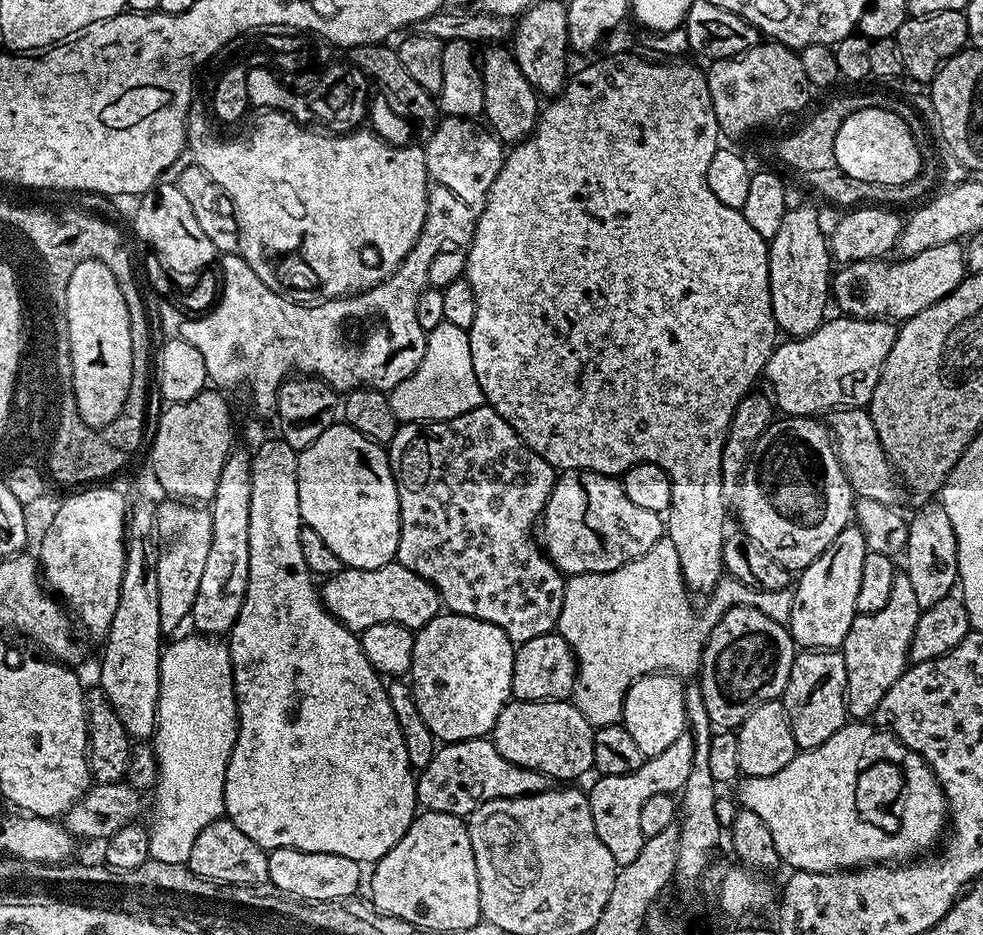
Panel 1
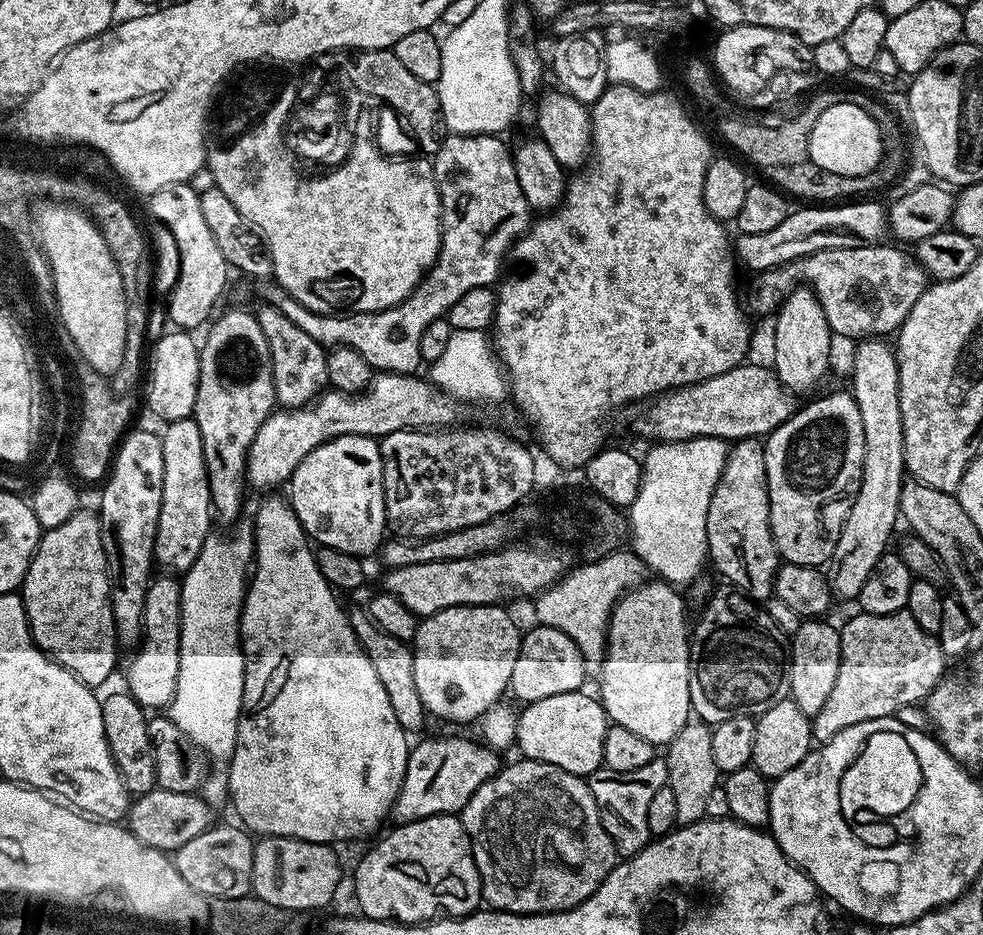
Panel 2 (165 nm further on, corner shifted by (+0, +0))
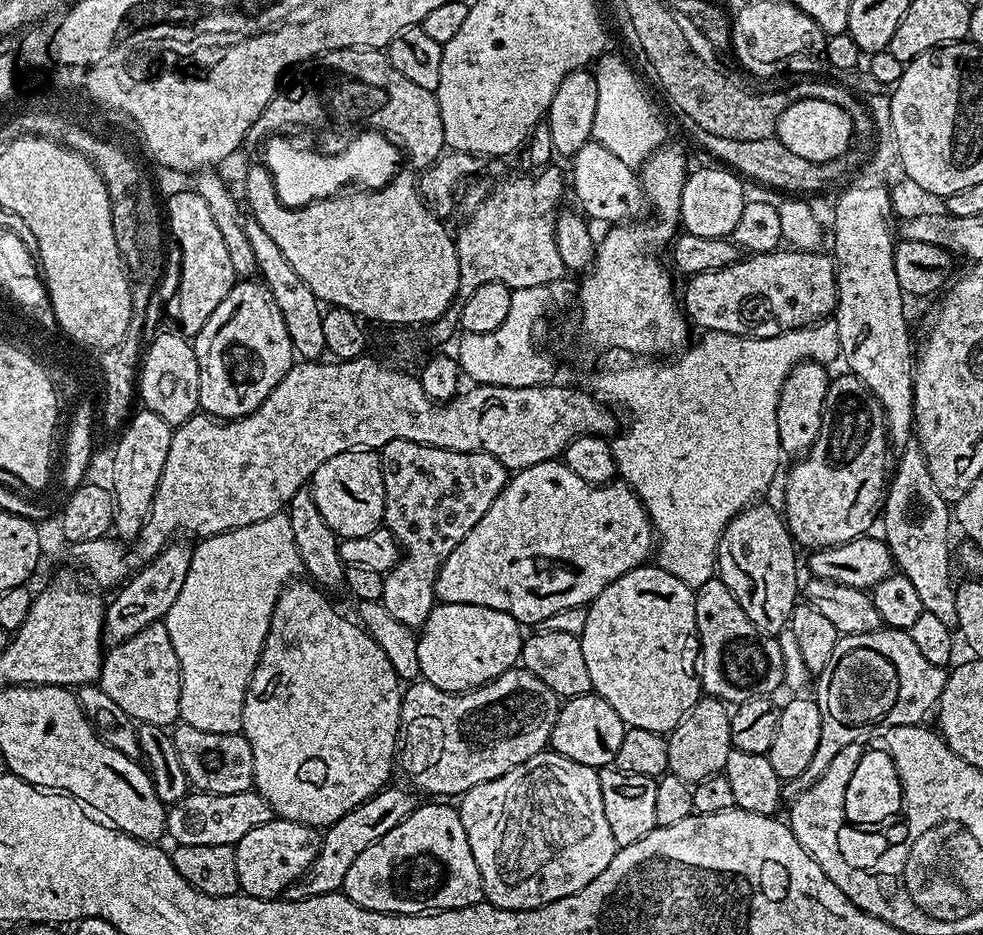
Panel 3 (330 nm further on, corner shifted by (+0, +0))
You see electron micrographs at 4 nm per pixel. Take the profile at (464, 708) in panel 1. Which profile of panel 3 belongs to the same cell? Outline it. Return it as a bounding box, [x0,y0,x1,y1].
[418,604,525,694]

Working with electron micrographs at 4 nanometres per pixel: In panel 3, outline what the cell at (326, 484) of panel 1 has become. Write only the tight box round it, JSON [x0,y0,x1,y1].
[310,451,384,538]

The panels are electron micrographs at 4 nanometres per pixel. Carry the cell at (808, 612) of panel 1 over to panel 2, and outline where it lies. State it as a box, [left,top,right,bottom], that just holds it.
[826,338,906,600]

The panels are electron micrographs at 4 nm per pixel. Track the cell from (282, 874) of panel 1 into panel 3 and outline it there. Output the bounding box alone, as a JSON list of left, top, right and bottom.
[234,818,321,900]

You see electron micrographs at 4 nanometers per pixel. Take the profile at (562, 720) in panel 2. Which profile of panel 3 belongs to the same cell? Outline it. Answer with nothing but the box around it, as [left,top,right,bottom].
[550,694,625,770]

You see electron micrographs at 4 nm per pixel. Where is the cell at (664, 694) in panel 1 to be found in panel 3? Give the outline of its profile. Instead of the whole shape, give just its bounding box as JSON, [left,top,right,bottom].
[580,566,702,734]

